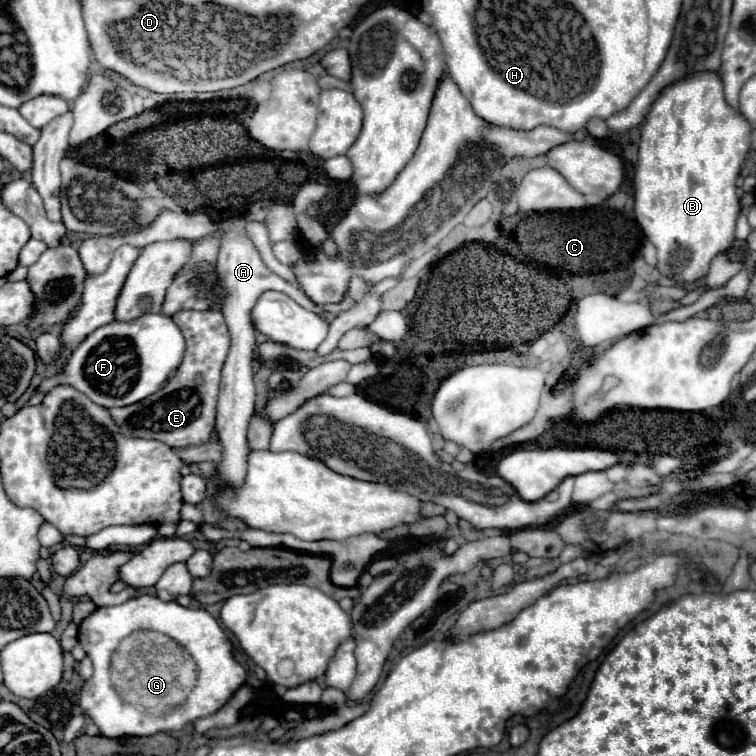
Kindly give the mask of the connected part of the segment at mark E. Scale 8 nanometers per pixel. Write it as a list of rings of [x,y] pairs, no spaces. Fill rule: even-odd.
[[[218,309],[178,311],[172,315],[172,319],[186,339],[186,353],[176,375],[158,393],[140,403],[110,409],[110,413],[126,435],[158,439],[170,447],[194,447],[208,443],[214,427],[220,373],[230,345],[228,325]]]

